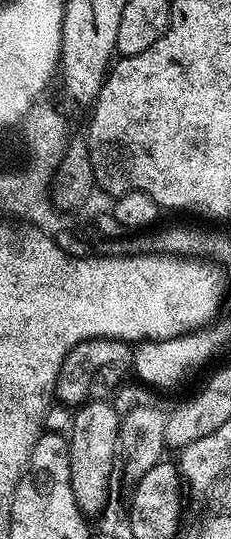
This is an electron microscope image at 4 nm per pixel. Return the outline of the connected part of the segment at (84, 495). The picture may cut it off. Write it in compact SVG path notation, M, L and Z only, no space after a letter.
M108 400L85 401L76 408L71 425L71 433L68 434L70 447L70 483L73 487L74 497L78 501L80 509L93 513L101 508L107 501L109 479L113 467L117 465L119 453L119 423L121 415Z

